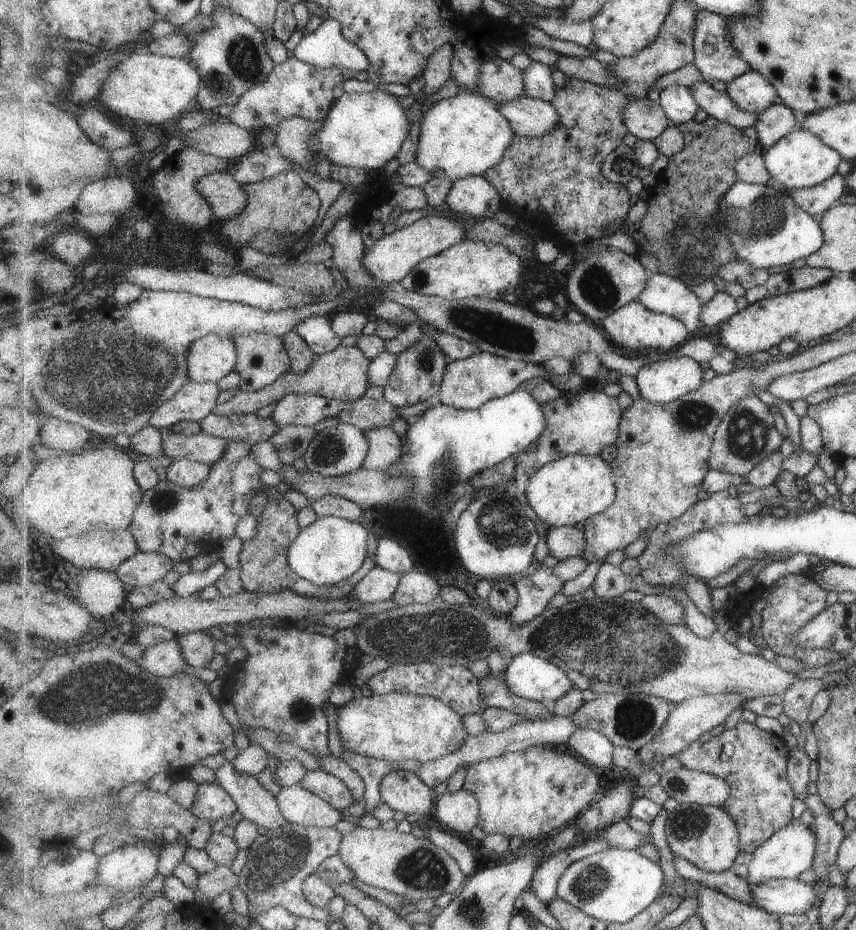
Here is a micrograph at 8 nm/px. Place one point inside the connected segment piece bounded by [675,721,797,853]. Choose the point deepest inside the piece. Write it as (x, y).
(753, 761)

